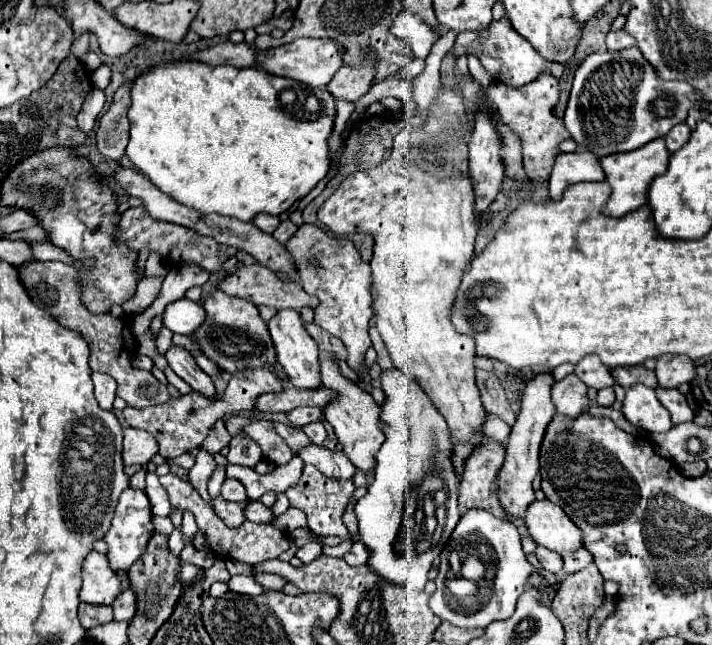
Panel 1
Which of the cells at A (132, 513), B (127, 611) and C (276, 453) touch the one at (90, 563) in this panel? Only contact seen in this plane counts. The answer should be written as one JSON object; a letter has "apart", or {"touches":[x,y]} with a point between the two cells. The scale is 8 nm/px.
{"A":{"touches":[110,566]},"B":{"touches":[115,598]},"C":"apart"}

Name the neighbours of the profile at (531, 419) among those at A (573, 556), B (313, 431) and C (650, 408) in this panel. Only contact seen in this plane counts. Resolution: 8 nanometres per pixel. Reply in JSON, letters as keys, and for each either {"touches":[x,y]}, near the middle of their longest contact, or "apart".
{"A":{"touches":[528,507]},"B":"apart","C":"apart"}

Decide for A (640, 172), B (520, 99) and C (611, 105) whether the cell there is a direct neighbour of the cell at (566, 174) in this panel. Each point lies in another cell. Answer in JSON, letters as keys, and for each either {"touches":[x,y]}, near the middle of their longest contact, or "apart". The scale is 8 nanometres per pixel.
{"A":{"touches":[602,169]},"B":{"touches":[552,165]},"C":{"touches":[590,152]}}

